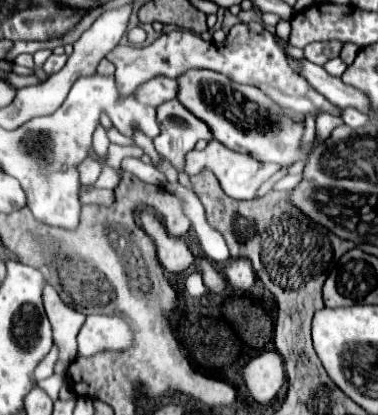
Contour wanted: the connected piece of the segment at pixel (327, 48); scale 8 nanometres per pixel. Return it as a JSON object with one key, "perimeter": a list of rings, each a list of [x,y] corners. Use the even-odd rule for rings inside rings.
{"perimeter":[[[338,40],[314,42],[314,44],[308,44],[304,48],[304,56],[306,56],[306,60],[310,60],[314,64],[324,66],[328,60],[340,56],[340,50],[342,50],[342,42],[338,42]]]}

